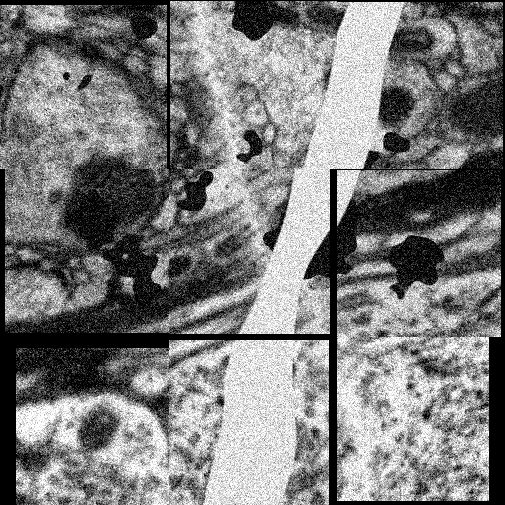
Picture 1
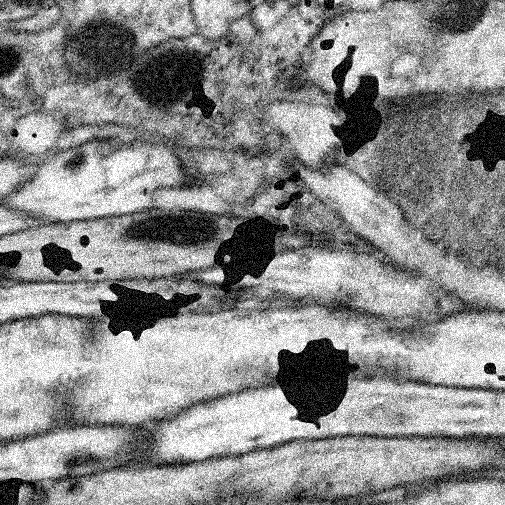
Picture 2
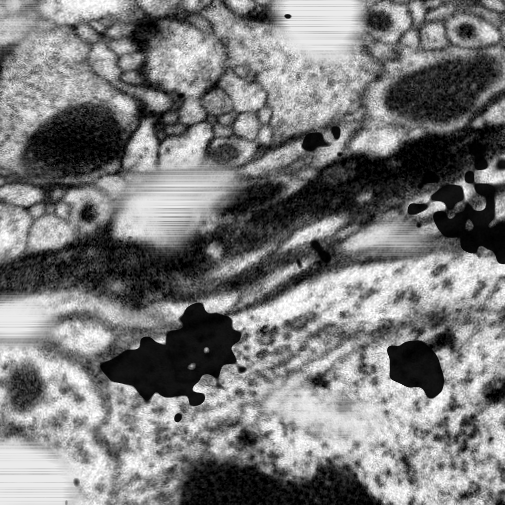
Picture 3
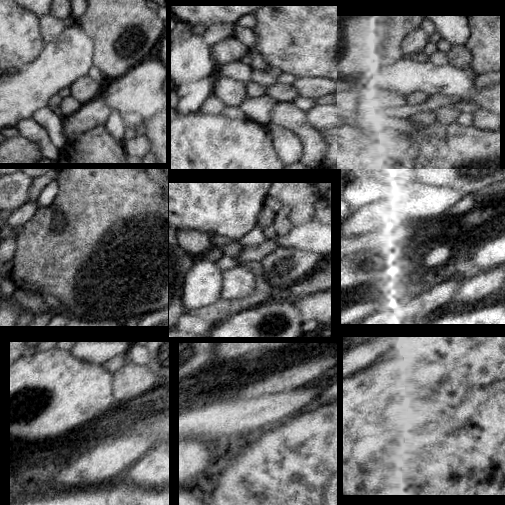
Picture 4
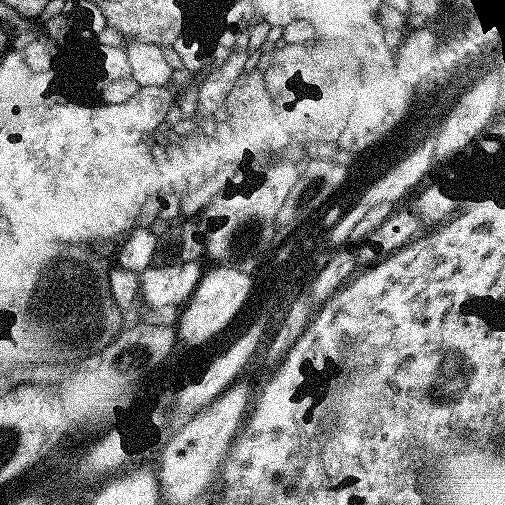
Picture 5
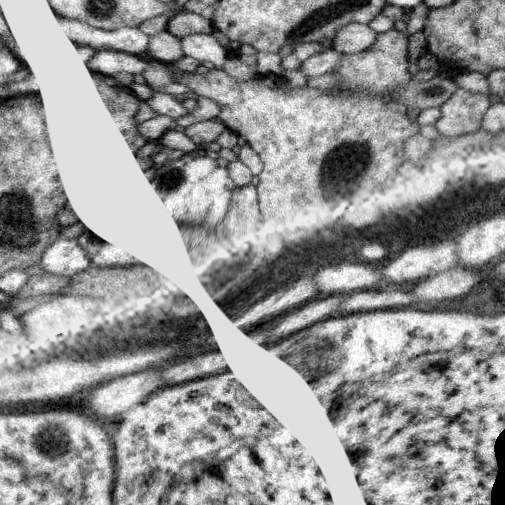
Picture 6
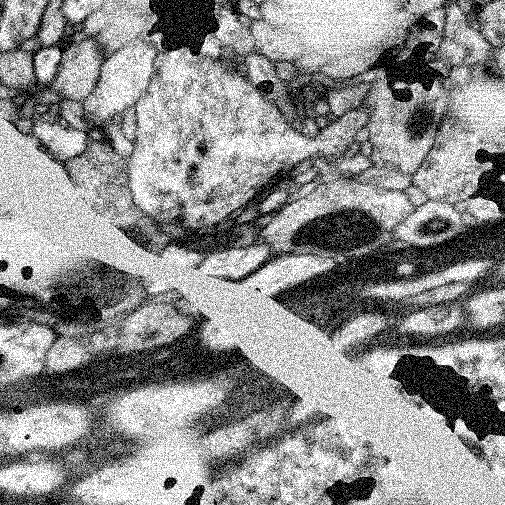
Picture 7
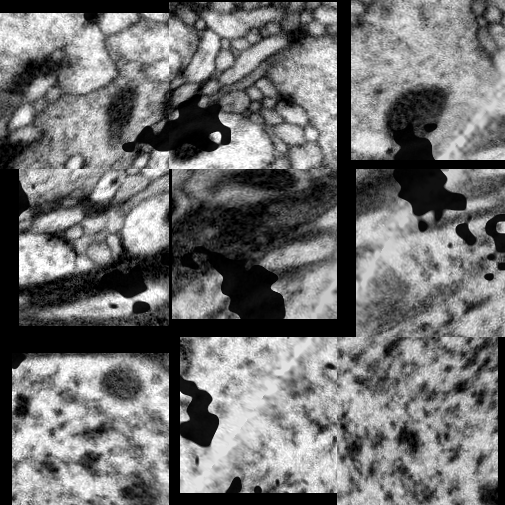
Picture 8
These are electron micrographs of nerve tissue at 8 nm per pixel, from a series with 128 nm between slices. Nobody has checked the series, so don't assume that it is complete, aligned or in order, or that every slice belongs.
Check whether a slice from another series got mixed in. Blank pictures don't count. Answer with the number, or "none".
2

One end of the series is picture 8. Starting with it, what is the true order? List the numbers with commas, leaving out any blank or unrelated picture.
8, 6, 1, 3, 4, 5, 7

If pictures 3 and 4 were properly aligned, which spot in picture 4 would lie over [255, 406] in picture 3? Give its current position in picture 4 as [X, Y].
[369, 480]

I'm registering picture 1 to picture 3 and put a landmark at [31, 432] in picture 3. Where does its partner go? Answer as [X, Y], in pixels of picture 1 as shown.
[98, 487]

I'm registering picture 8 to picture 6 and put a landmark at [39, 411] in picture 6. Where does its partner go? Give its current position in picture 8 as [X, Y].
[101, 360]

